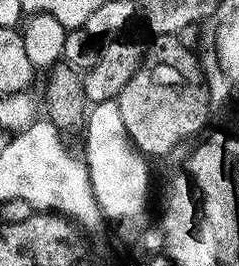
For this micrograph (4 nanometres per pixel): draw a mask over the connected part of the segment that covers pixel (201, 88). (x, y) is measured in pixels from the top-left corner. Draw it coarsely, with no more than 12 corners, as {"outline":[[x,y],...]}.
{"outline":[[160,35],[117,101],[155,161],[212,119],[206,69]]}

